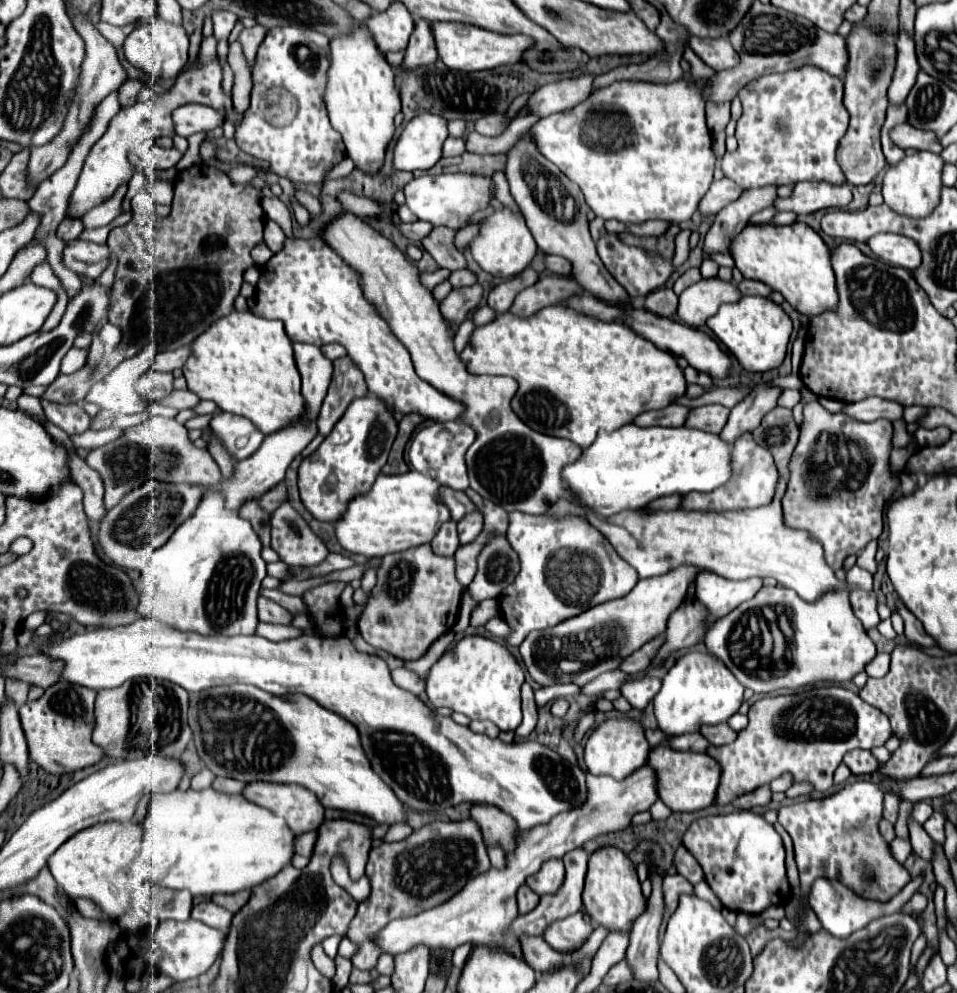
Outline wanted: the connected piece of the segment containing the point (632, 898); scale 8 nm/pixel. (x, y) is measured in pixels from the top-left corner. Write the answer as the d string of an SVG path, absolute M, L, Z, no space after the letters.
M601 847L595 853L591 853L589 857L589 869L587 869L587 877L585 877L585 889L583 889L583 909L593 917L593 923L603 925L611 931L621 931L621 929L629 929L629 925L645 911L645 897L641 895L641 883L637 879L637 869L633 865L633 861L617 847Z

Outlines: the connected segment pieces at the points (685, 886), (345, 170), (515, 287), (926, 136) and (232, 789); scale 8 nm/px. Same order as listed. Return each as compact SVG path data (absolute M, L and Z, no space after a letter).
M665 875L663 877L663 895L665 895L665 905L671 913L677 909L681 893L693 893L693 885L683 875Z
M345 157L345 159L327 175L327 179L333 179L333 177L339 179L339 177L343 177L343 175L349 175L353 169L355 169L355 163L353 163L349 157Z
M527 267L527 269L525 269L523 273L519 273L517 277L511 277L509 281L499 283L497 287L491 289L491 293L489 293L489 297L487 297L489 307L491 307L495 313L505 313L505 311L509 311L515 295L517 295L519 291L523 291L525 287L533 285L537 279L539 279L539 273L533 271L531 267Z
M909 123L897 125L897 129L889 131L889 137L893 137L893 143L901 149L923 149L931 153L941 153L941 143L933 137L933 133L925 133L921 129L911 127Z
M217 777L215 783L213 783L213 789L219 789L223 793L241 793L245 789L245 783L233 781L229 777Z

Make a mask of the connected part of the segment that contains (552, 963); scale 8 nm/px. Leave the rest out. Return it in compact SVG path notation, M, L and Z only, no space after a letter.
M521 937L521 947L523 947L525 961L533 965L537 973L557 969L565 963L565 957L555 949L551 949L543 937Z

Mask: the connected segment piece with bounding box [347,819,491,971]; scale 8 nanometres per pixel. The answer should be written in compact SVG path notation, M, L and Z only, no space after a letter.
M471 819L465 821L433 821L413 831L407 839L397 843L383 843L373 847L367 863L367 879L371 893L359 903L357 915L349 923L347 937L359 945L359 953L351 959L353 967L369 971L375 967L381 951L371 943L373 935L393 919L413 917L425 909L437 907L465 887L477 873L491 869L487 847L481 831Z

